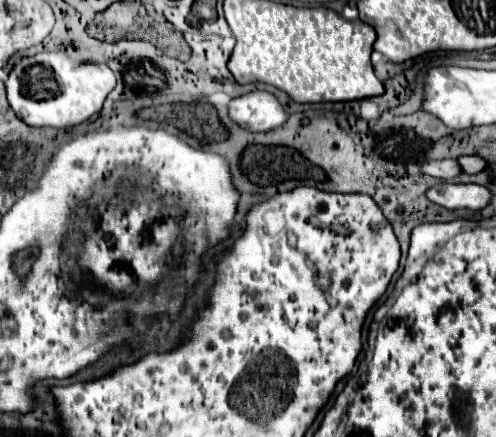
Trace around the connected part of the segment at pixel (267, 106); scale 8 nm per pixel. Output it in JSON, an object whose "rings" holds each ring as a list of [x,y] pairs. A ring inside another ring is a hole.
{"rings":[[[247,92],[229,102],[229,118],[249,132],[267,132],[287,120],[279,100],[269,92]]]}

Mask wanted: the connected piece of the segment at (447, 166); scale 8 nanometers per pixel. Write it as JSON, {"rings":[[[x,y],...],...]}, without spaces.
{"rings":[[[435,160],[431,164],[423,164],[423,172],[429,174],[429,176],[447,180],[447,182],[451,182],[453,178],[463,174],[459,162],[455,162],[455,160]]]}

